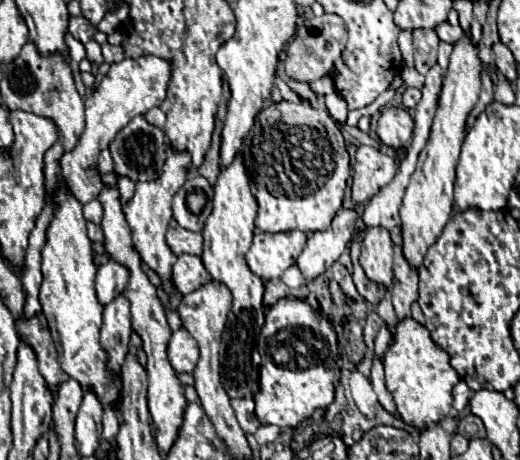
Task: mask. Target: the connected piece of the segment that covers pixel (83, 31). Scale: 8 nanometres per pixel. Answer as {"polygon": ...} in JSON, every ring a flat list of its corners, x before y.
{"polygon":[[78,16,78,18,70,18,70,32,72,32,72,36,76,38,76,40,80,40,82,44,86,44,88,40,92,40,92,36,94,36,94,32,96,32,96,28,84,18,84,16]]}

